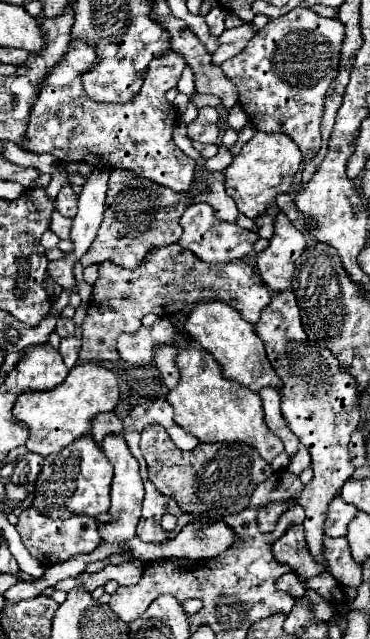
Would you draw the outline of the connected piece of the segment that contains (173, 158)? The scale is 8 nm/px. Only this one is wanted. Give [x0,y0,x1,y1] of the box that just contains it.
[25,41,195,191]

